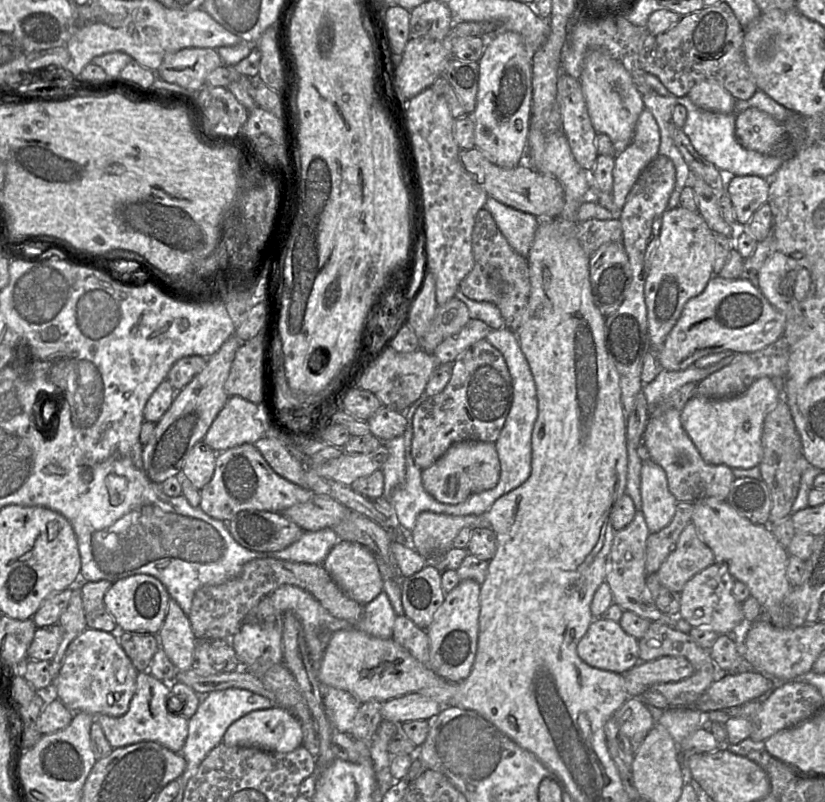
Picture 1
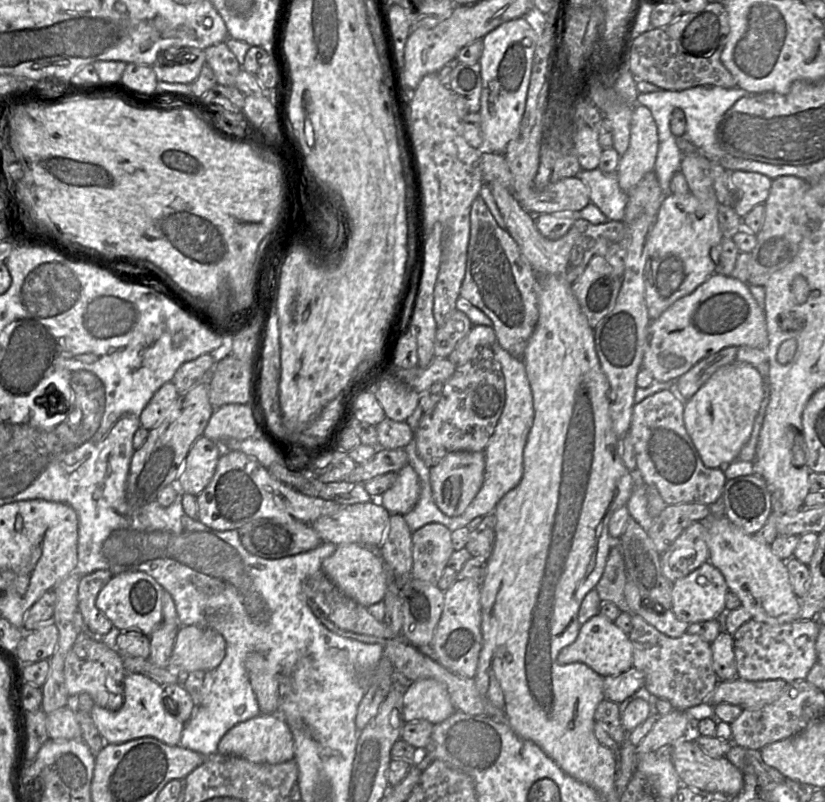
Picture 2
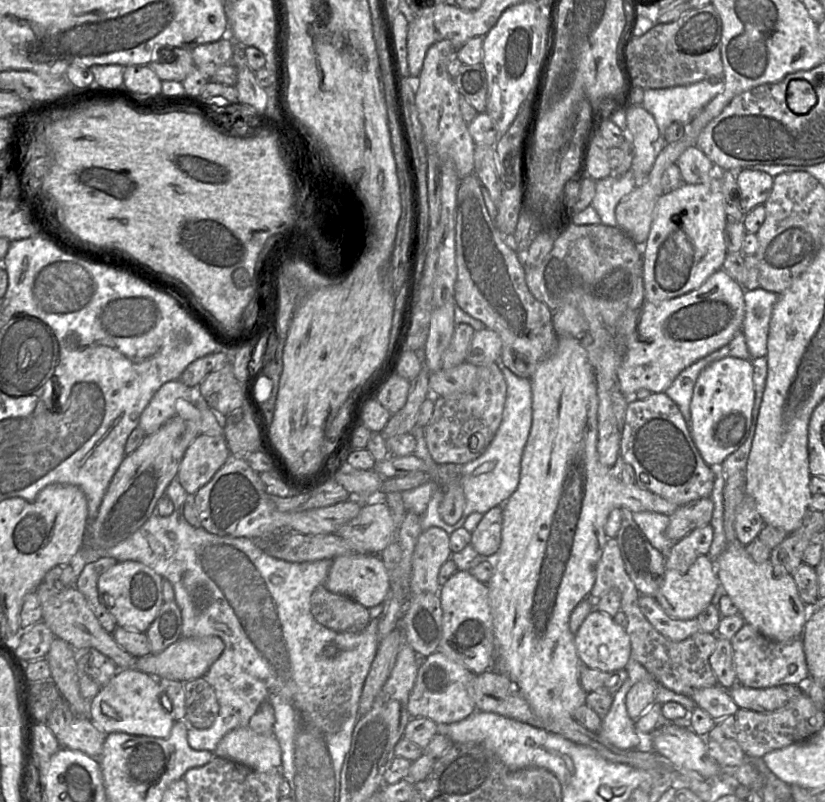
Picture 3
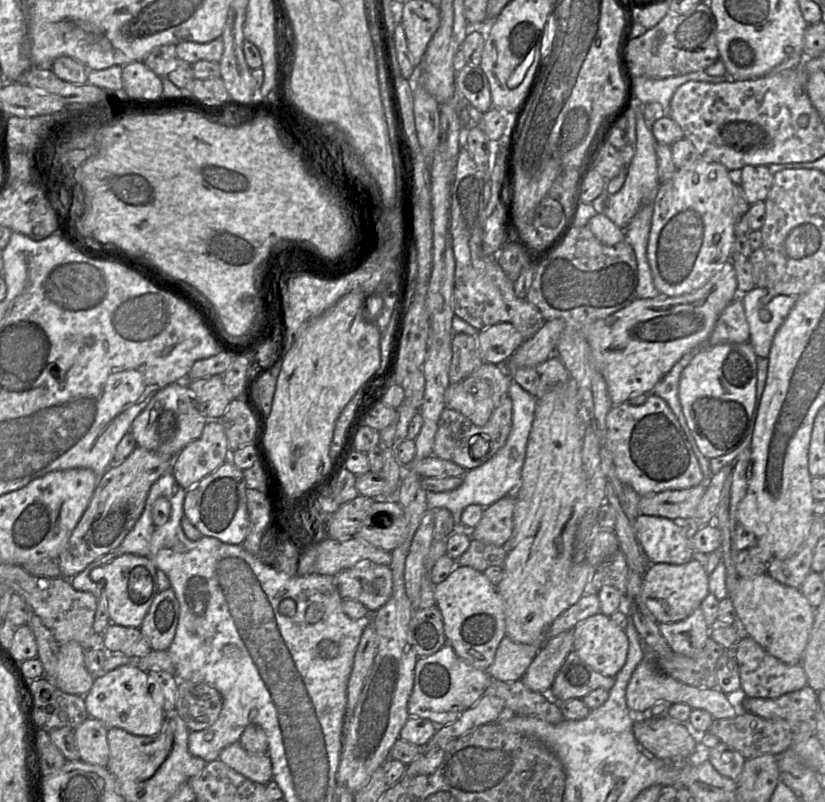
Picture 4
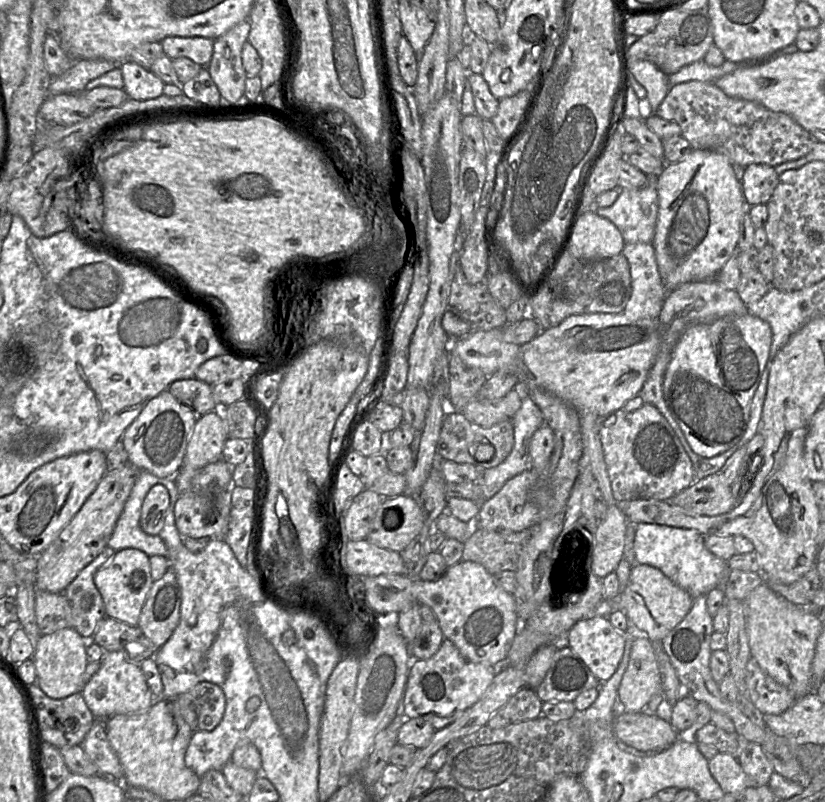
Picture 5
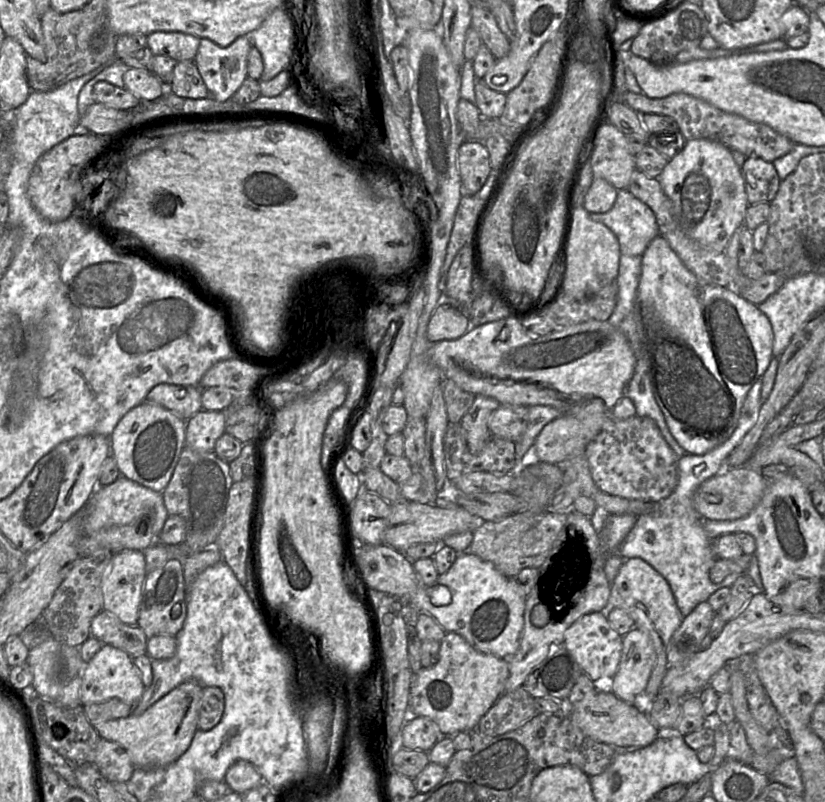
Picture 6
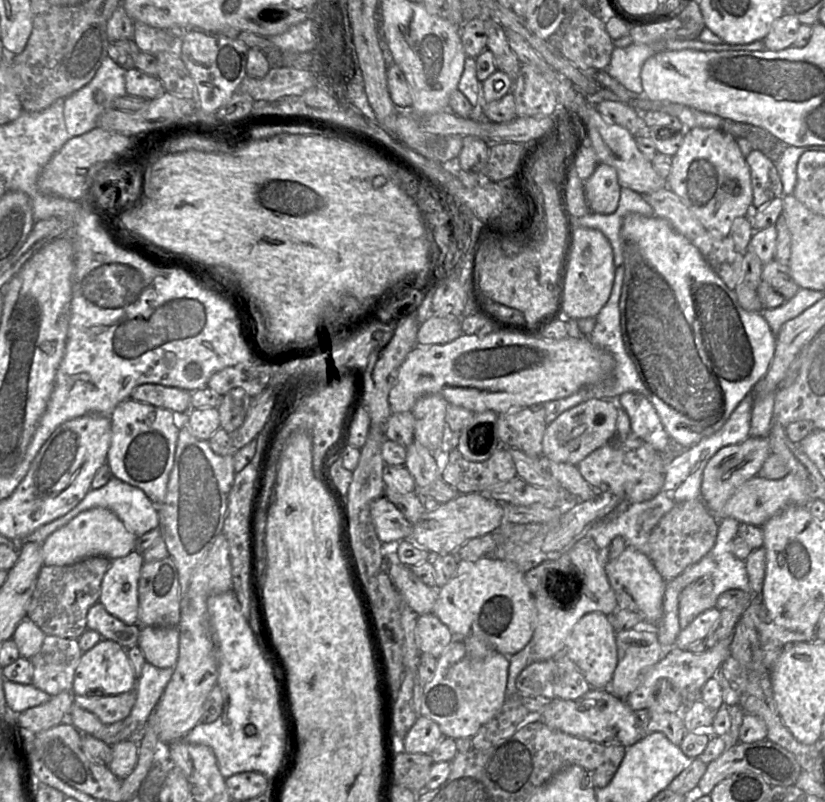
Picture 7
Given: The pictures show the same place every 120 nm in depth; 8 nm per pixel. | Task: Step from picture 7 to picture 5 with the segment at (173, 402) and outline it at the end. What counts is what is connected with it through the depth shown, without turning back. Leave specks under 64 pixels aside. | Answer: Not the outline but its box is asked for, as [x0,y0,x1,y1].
[167,378,217,416]

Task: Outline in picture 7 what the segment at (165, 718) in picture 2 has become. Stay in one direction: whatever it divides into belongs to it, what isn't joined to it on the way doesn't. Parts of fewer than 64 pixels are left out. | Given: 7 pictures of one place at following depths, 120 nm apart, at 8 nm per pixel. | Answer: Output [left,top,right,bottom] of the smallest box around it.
[72,639,136,697]

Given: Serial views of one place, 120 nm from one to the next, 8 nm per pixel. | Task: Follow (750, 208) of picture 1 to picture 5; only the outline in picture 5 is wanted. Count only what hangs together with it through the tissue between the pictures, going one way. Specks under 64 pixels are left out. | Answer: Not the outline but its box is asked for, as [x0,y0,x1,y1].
[741,164,779,206]

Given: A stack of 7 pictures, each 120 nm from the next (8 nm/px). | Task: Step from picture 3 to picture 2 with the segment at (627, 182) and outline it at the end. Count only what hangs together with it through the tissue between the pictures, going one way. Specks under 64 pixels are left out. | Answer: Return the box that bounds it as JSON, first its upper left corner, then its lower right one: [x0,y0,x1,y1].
[579,169,627,221]

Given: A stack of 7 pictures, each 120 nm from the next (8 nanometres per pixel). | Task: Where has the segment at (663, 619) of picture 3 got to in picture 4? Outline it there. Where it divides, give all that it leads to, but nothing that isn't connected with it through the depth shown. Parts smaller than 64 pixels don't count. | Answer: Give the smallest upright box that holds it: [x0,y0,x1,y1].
[659,607,711,657]

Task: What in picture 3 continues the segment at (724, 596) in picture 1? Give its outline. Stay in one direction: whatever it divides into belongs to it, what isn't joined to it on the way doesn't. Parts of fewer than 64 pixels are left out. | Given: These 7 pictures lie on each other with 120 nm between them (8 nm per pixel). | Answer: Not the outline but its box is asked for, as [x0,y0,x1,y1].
[654,555,719,620]

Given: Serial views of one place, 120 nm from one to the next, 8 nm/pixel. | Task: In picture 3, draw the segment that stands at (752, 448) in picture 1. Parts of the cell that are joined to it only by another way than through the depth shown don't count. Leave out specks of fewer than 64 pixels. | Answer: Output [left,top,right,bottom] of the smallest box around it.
[690,357,755,464]

